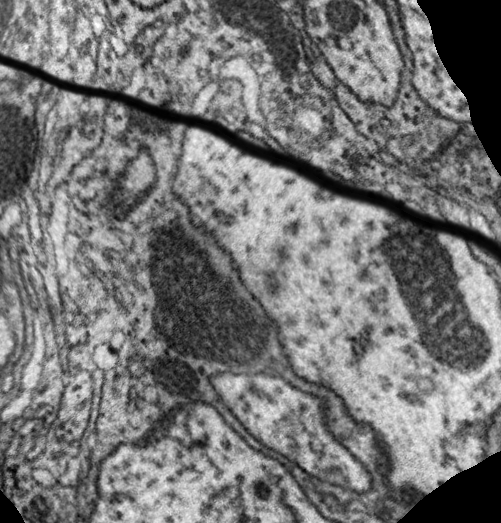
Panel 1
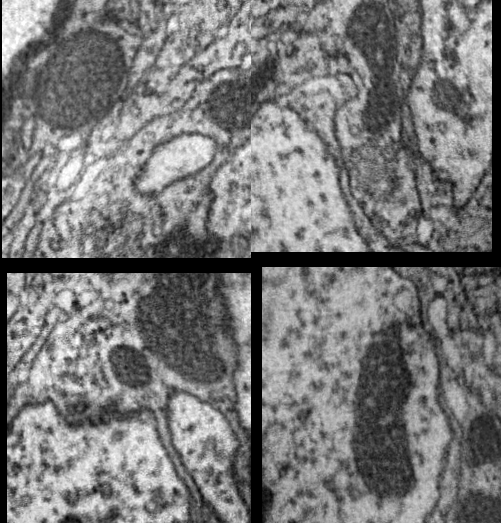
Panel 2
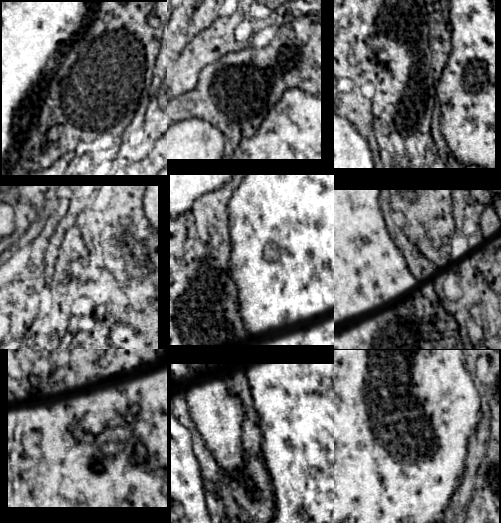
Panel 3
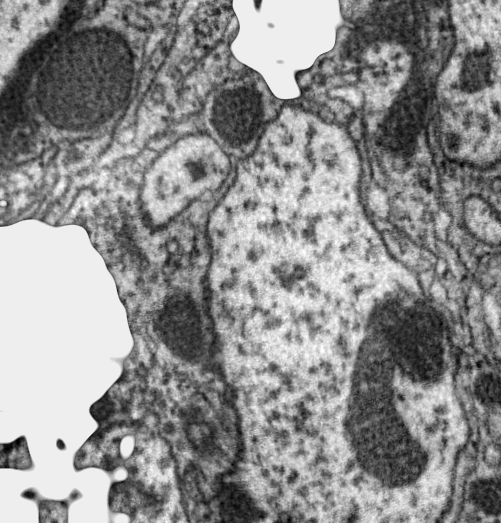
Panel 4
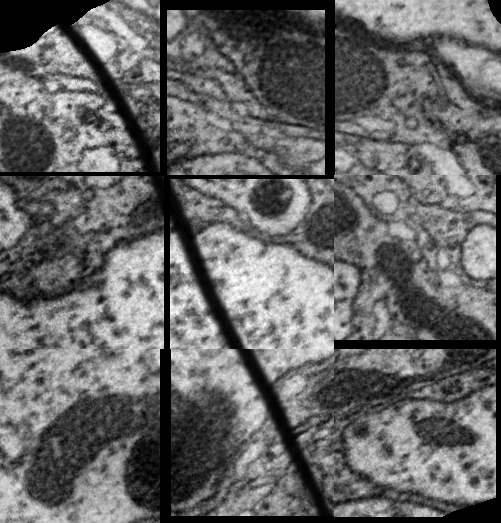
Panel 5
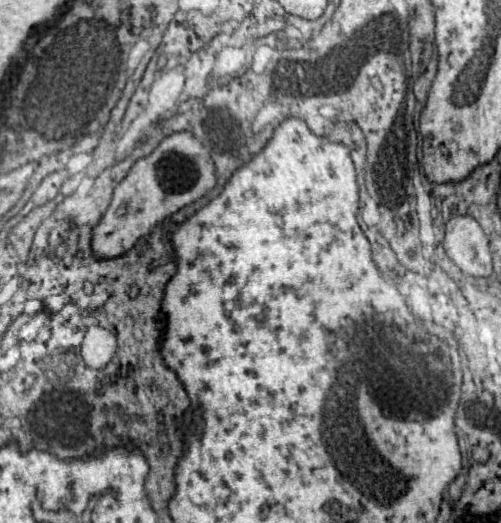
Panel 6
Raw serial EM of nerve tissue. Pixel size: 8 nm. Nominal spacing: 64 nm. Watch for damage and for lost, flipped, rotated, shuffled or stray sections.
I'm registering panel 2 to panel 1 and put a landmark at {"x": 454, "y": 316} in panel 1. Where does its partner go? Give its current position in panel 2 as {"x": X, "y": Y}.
{"x": 394, "y": 438}

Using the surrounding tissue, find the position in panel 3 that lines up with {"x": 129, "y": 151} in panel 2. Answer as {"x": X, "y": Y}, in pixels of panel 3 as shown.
{"x": 155, "y": 155}

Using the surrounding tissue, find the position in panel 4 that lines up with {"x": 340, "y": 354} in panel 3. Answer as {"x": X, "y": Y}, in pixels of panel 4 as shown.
{"x": 334, "y": 386}

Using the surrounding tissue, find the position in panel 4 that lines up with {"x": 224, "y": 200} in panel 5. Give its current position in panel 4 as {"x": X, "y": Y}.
{"x": 186, "y": 211}

